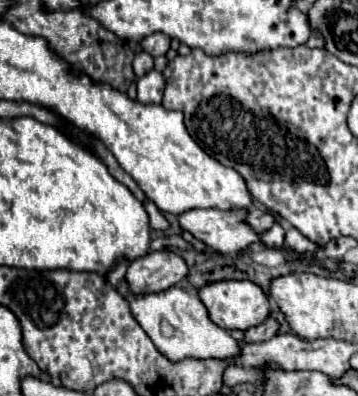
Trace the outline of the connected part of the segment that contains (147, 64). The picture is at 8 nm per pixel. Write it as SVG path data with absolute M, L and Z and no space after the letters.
M140 52L140 54L136 54L136 58L134 58L134 74L140 78L140 76L144 76L148 70L152 70L154 68L154 58L148 54L148 52Z

